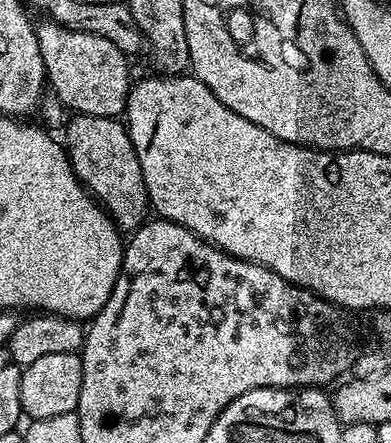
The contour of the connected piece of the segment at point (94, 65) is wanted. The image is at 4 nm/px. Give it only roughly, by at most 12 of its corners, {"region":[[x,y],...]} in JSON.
{"region":[[36,25],[65,110],[119,118],[126,54],[102,35]]}

